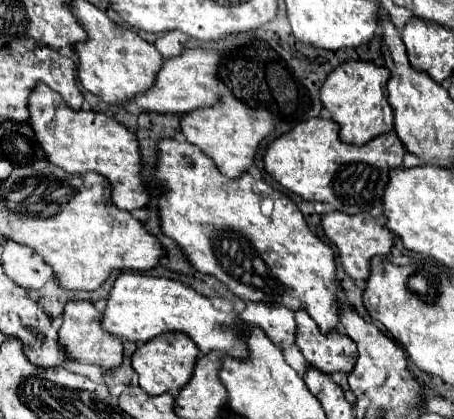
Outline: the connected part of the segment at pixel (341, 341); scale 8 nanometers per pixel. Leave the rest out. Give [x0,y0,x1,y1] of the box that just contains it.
[295,311,357,373]

